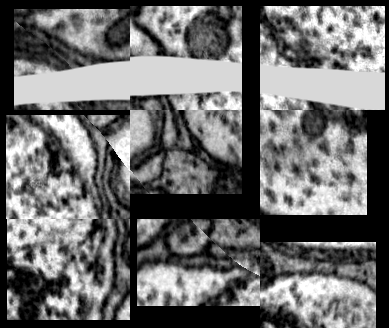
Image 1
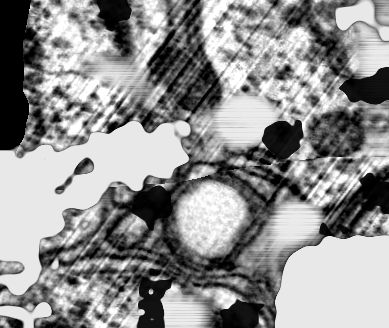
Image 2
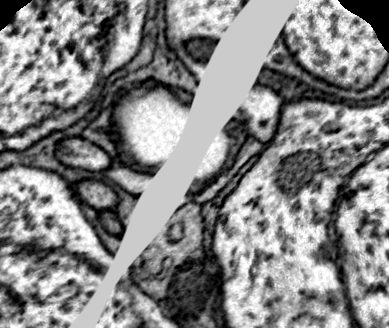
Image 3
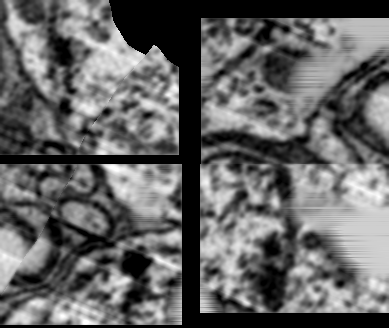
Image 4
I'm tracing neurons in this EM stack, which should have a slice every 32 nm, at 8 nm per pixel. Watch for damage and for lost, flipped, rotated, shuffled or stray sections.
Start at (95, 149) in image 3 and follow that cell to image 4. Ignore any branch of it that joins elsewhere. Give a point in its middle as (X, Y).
(89, 218)

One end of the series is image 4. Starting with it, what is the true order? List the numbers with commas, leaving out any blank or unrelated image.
4, 1, 2, 3

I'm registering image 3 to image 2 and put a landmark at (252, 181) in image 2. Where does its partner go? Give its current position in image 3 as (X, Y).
(242, 160)

